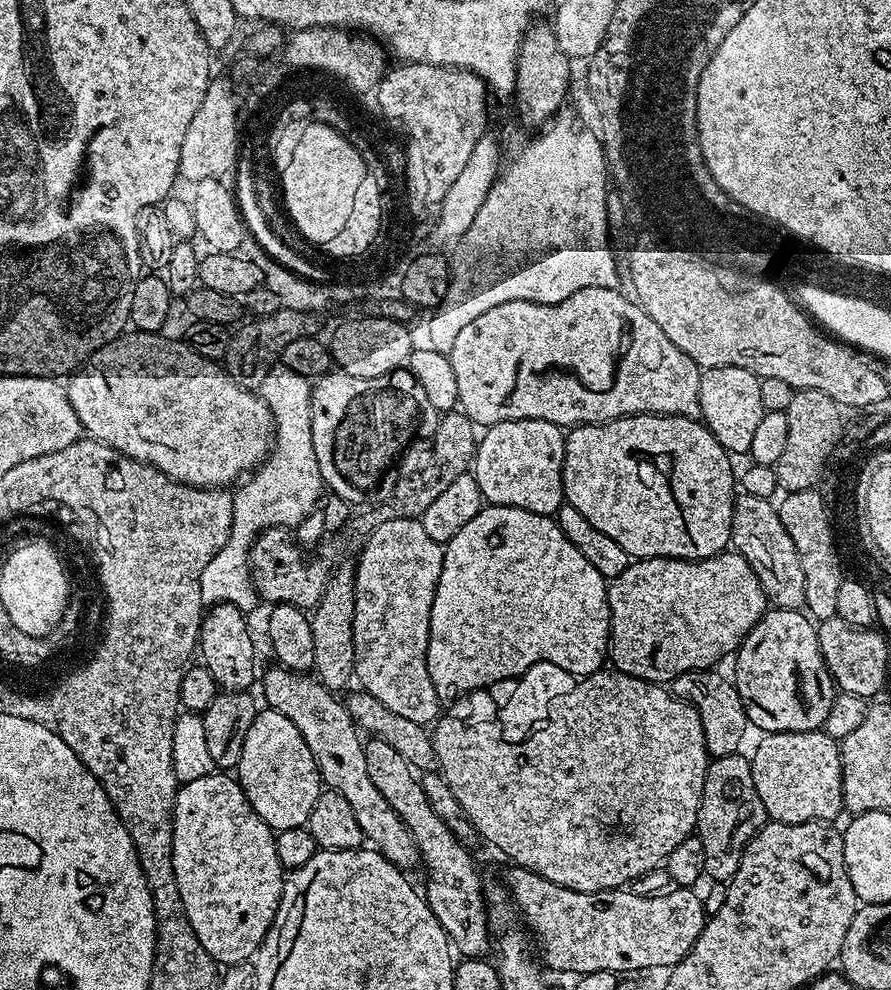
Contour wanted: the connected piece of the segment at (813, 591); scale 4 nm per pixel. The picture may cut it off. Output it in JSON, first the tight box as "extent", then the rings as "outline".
{"extent":[778,488,846,621],"outline":[[[807,488],[789,492],[783,498],[785,500],[779,501],[778,504],[782,526],[786,526],[786,534],[790,534],[790,542],[794,542],[794,550],[798,550],[802,574],[806,574],[804,608],[813,621],[834,618],[838,610],[838,586],[842,586],[846,577],[844,567],[840,564],[835,535],[832,532],[833,520],[826,510],[822,494],[816,488]]]}

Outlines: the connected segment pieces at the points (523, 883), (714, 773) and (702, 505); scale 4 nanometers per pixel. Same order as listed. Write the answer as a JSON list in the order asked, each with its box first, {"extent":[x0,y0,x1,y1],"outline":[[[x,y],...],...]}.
[{"extent":[508,866,706,974],"outline":[[[512,866],[509,869],[508,888],[512,891],[512,900],[520,907],[520,912],[528,923],[527,931],[538,945],[538,956],[545,969],[553,968],[556,972],[576,972],[575,974],[636,974],[632,972],[644,972],[647,968],[671,970],[678,962],[682,962],[682,958],[686,958],[686,954],[690,954],[706,923],[701,893],[692,892],[696,890],[688,886],[676,886],[663,894],[648,897],[639,897],[629,890],[579,892],[558,886],[525,868]]]},{"extent":[695,751,768,882],"outline":[[[739,751],[728,757],[713,759],[706,770],[706,782],[702,786],[702,802],[698,806],[695,835],[700,837],[704,851],[704,876],[712,882],[727,882],[738,870],[738,862],[742,862],[742,854],[746,846],[754,838],[759,828],[768,820],[766,810],[762,806],[762,798],[758,798],[758,790],[754,786],[752,762],[747,755]]]},{"extent":[564,416,738,560],"outline":[[[623,416],[617,420],[612,420],[609,424],[577,424],[564,438],[564,499],[570,506],[574,506],[574,510],[579,510],[597,530],[602,530],[602,534],[607,534],[609,538],[614,538],[614,542],[618,542],[618,546],[622,546],[622,550],[626,550],[629,557],[669,556],[671,560],[705,560],[725,551],[732,539],[732,505],[738,495],[738,476],[735,471],[732,473],[732,460],[733,457],[718,443],[712,431],[699,419],[691,416]]]}]

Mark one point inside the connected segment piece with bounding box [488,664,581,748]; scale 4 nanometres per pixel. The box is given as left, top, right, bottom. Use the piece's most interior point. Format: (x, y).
(519, 718)

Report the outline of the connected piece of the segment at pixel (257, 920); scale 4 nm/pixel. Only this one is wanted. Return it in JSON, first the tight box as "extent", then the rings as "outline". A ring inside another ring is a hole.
{"extent":[174,774,286,966],"outline":[[[213,774],[204,778],[180,784],[176,789],[176,805],[174,806],[174,878],[178,878],[178,891],[182,893],[182,906],[186,906],[186,915],[190,917],[190,926],[194,926],[194,934],[198,934],[198,942],[206,946],[206,954],[214,958],[217,965],[231,966],[251,961],[259,952],[266,934],[276,917],[276,911],[280,905],[280,895],[284,892],[286,869],[278,862],[278,850],[276,849],[276,837],[273,829],[250,806],[246,794],[240,789],[239,779],[232,780],[228,774]]]}

